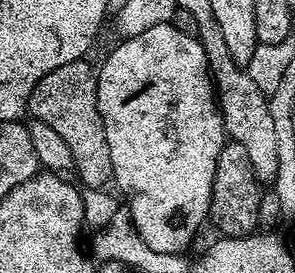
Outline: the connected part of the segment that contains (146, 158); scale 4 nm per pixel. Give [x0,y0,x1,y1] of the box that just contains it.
[97,25,225,254]

